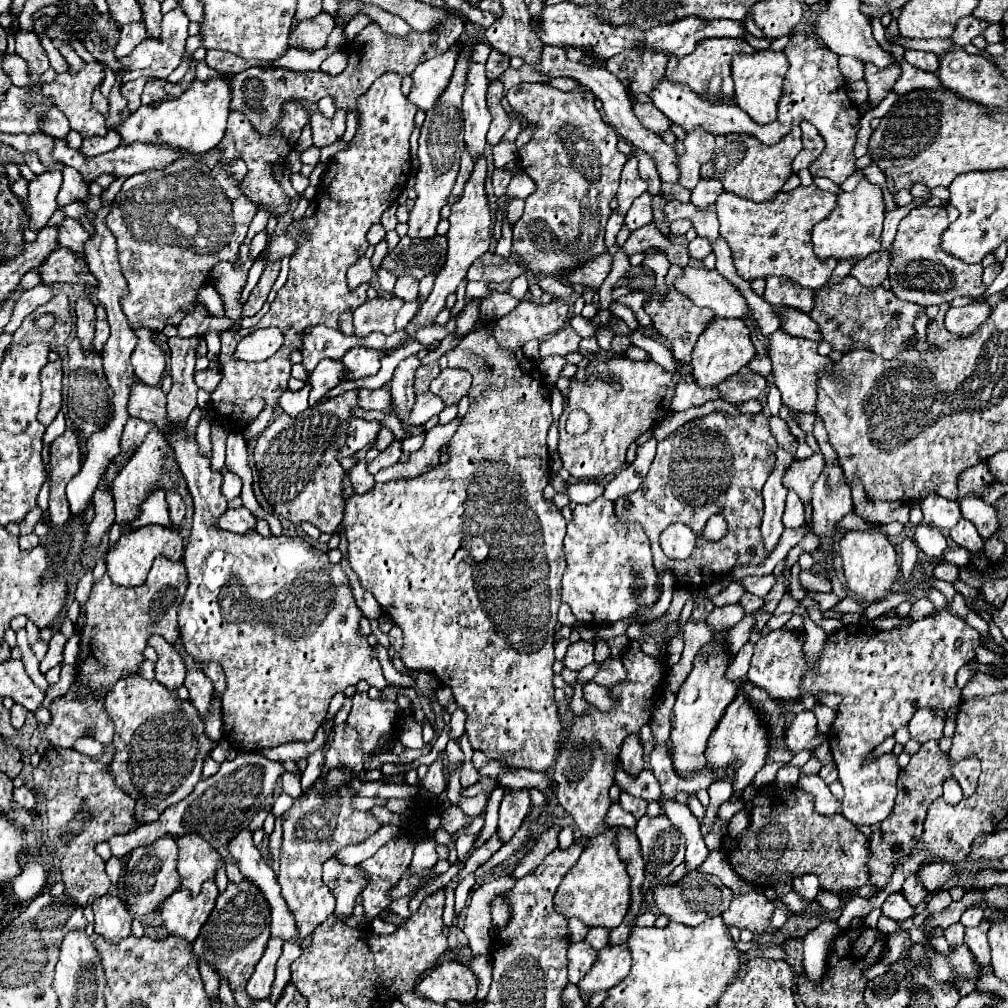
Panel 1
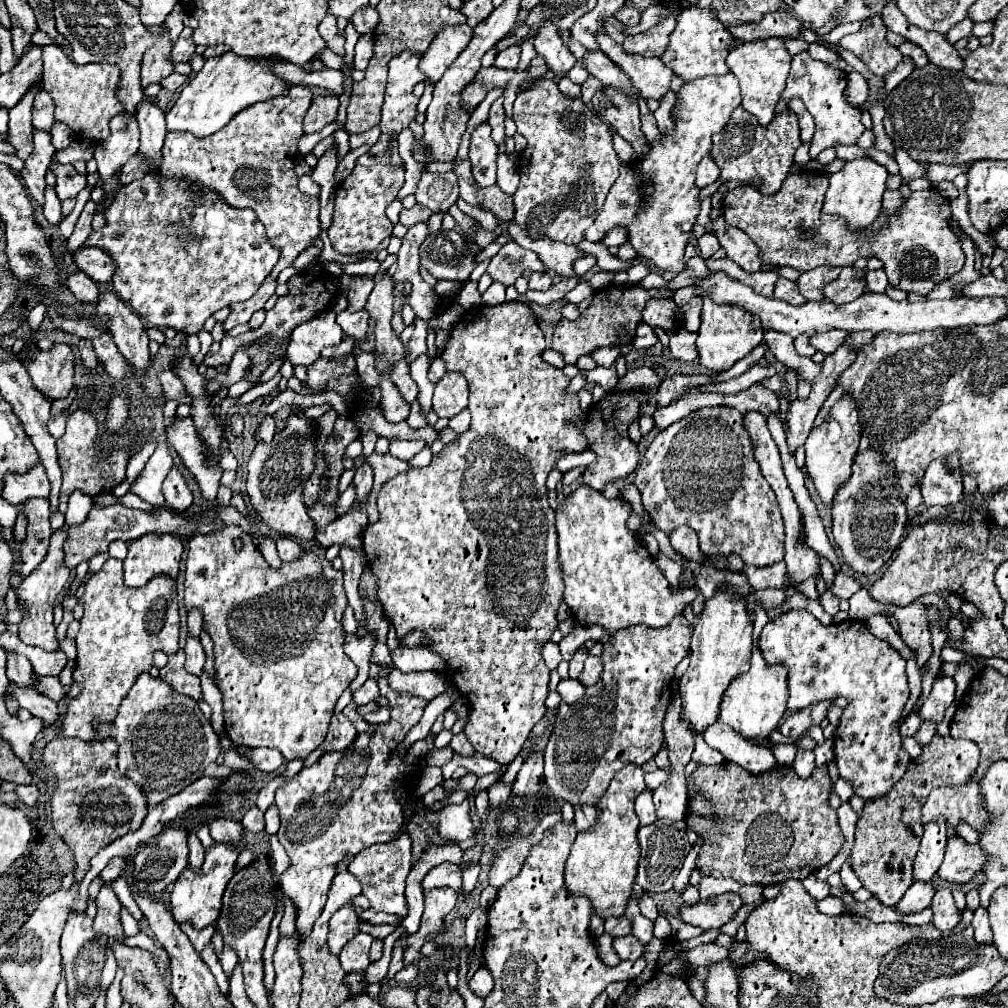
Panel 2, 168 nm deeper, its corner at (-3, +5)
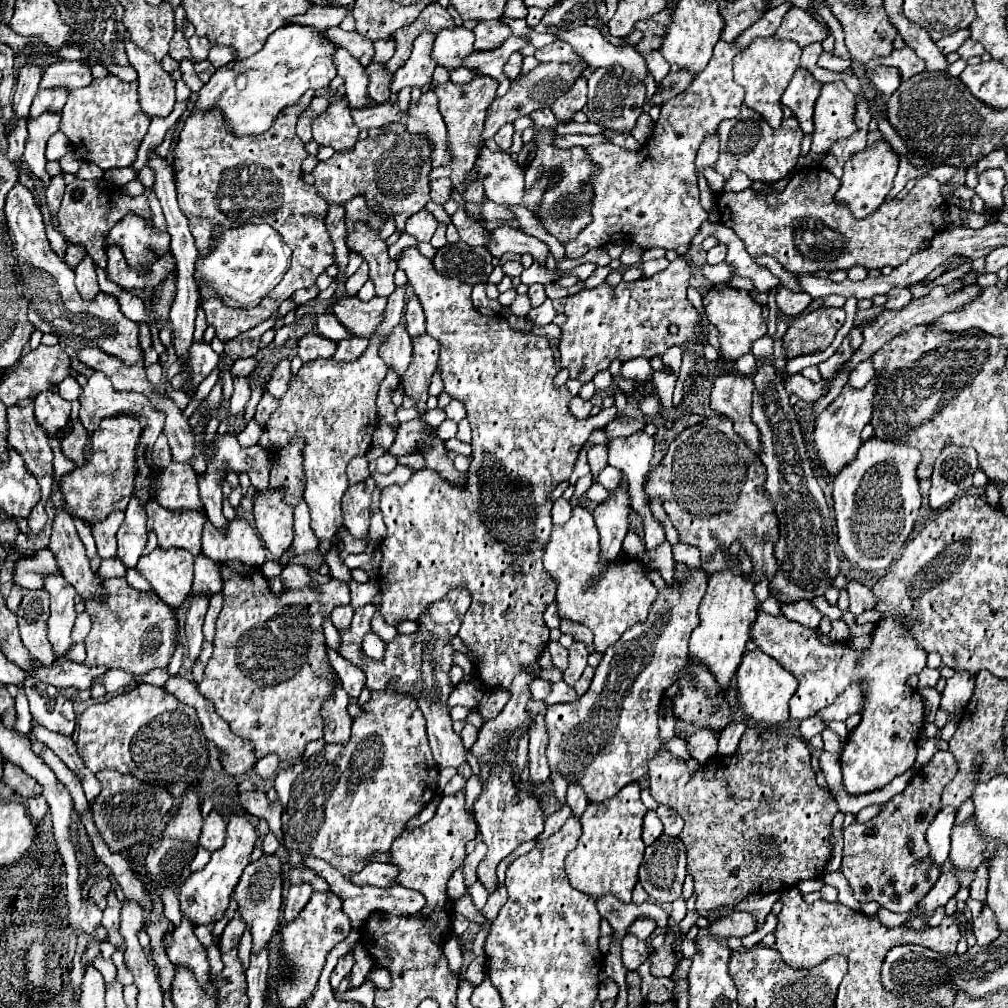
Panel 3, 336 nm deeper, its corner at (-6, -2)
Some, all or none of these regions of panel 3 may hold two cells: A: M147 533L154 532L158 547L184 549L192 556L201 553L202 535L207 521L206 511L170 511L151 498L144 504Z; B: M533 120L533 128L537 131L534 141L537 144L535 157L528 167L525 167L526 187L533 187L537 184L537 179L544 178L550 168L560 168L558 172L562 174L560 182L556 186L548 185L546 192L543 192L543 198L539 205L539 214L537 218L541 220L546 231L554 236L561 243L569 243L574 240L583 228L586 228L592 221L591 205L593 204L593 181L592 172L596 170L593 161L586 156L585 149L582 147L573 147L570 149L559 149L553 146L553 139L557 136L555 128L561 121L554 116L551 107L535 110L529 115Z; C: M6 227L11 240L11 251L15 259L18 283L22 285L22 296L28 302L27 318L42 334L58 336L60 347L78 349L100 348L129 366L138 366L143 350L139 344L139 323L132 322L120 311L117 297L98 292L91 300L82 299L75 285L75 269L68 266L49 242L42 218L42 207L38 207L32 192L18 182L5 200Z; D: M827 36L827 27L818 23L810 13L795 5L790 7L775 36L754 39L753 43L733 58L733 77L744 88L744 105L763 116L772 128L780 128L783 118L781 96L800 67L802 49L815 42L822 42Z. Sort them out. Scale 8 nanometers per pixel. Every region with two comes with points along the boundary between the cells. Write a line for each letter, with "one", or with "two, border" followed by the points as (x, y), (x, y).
A: one
B: one
C: one
D: two, border (774, 36), (791, 39), (802, 48)

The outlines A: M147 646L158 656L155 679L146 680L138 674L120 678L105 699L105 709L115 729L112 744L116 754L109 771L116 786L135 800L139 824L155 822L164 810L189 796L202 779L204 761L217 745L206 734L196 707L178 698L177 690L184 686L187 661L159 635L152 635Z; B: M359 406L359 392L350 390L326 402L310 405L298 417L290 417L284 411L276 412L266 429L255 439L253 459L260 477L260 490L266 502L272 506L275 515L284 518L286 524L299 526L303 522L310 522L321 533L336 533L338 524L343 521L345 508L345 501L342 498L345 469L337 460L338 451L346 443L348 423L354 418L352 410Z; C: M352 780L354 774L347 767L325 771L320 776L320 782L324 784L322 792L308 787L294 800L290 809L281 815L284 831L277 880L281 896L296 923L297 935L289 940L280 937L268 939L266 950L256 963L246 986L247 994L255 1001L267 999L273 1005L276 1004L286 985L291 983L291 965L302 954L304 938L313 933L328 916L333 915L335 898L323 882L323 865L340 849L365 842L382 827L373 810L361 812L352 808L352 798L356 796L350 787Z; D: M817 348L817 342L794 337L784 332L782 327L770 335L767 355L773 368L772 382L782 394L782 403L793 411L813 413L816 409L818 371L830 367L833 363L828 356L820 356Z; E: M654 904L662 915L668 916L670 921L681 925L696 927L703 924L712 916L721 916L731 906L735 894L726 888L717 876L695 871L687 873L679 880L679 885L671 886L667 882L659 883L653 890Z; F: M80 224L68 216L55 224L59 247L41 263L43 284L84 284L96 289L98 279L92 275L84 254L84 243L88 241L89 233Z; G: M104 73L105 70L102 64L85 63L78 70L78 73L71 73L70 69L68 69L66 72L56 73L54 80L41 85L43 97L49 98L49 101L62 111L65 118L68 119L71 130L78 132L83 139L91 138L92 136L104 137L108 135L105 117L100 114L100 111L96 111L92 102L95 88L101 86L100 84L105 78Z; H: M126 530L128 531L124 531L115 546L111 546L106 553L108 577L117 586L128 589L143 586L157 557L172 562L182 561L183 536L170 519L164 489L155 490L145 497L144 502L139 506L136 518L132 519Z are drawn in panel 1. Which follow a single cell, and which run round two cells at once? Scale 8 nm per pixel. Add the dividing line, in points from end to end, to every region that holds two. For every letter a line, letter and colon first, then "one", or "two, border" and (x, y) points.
A: two, border (155, 679), (166, 686), (176, 692)
B: one
C: two, border (285, 940), (282, 943), (281, 953), (274, 966), (274, 979), (269, 996), (266, 998)
D: one
E: one
F: two, border (59, 247), (69, 248), (76, 254), (84, 257)
G: one
H: two, border (175, 527), (169, 528), (164, 525), (148, 524), (127, 531)

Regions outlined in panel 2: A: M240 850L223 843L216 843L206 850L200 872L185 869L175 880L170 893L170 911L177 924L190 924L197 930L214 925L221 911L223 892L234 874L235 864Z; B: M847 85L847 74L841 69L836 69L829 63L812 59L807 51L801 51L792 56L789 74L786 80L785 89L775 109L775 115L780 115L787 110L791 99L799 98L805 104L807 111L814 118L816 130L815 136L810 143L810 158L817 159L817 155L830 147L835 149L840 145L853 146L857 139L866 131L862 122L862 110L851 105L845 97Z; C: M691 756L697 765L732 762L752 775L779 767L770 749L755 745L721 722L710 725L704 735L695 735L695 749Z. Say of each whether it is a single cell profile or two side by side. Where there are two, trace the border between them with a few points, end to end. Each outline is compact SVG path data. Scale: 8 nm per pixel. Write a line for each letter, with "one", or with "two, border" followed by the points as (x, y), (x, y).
A: one
B: one
C: two, border (702, 735), (703, 740), (710, 747), (718, 750), (725, 760)

